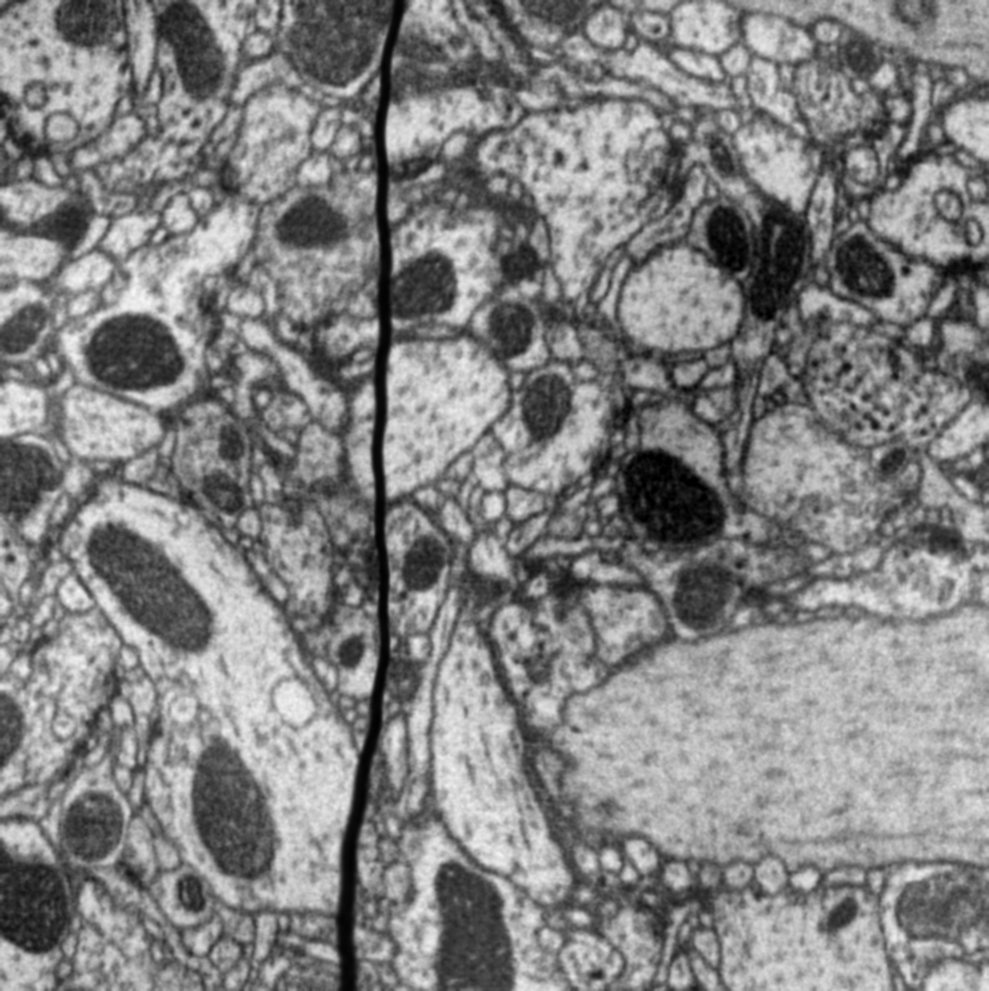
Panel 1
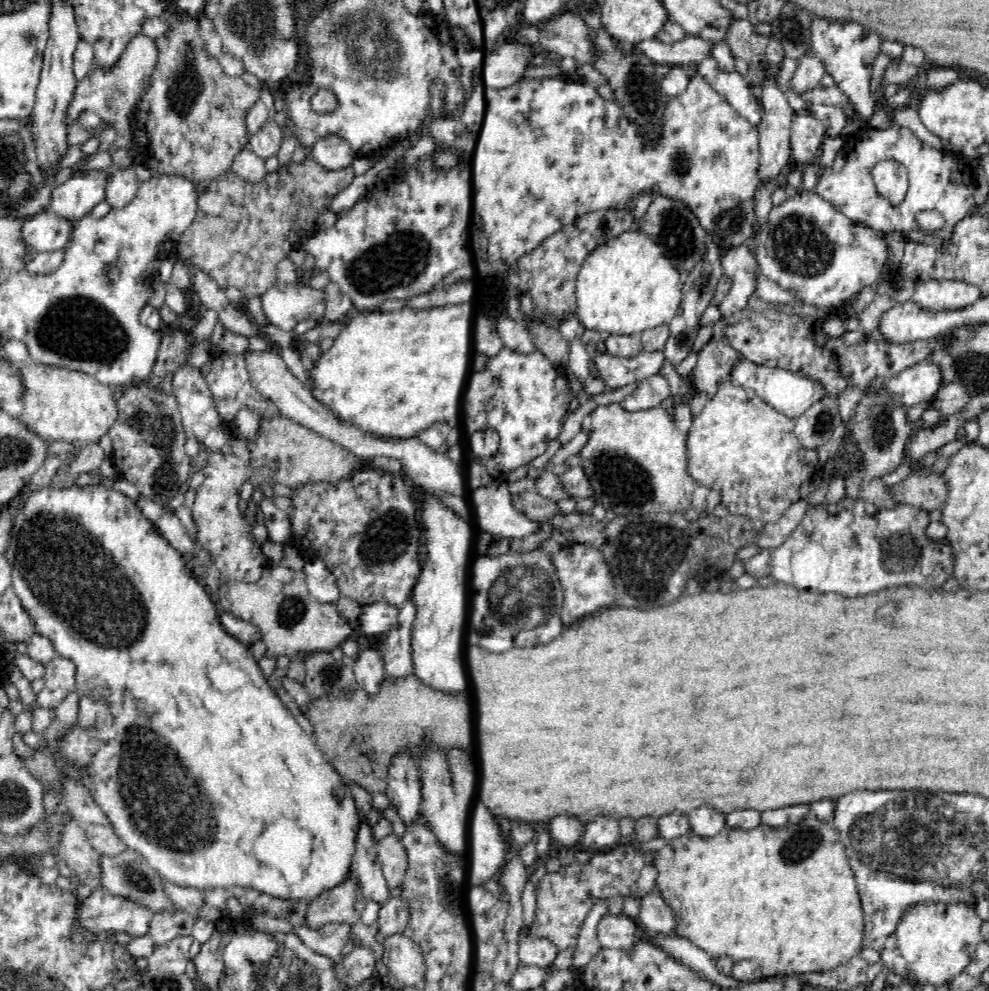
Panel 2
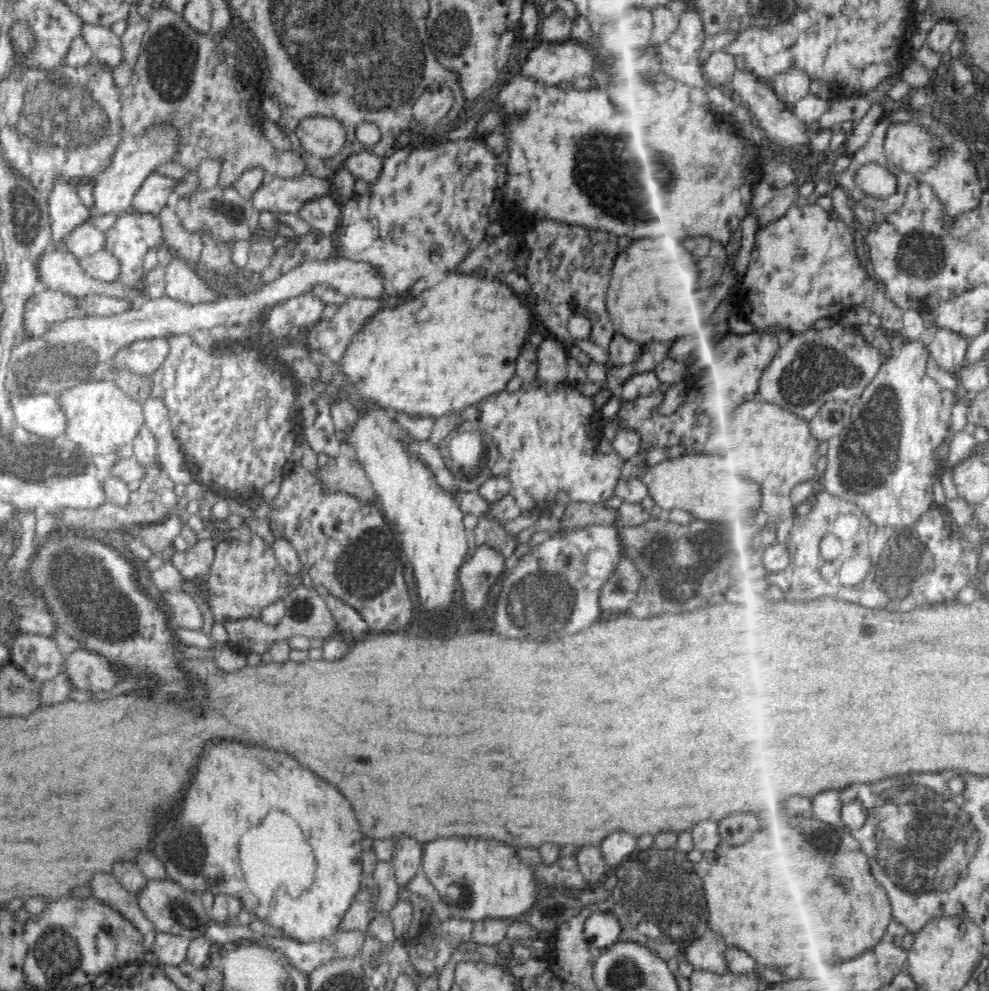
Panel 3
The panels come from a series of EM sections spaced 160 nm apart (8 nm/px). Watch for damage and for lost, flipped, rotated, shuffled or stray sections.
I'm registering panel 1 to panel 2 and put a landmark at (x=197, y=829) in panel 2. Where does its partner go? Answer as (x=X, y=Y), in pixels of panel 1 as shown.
(x=259, y=860)

